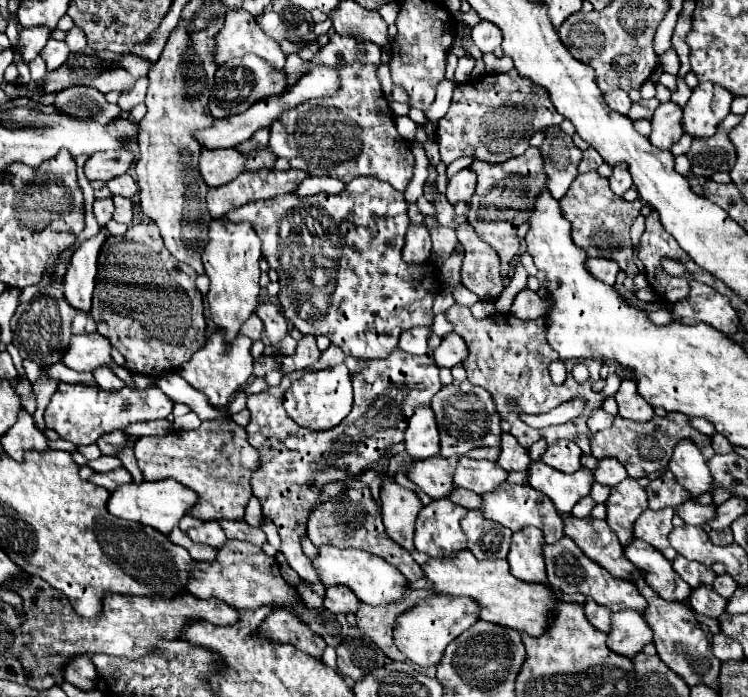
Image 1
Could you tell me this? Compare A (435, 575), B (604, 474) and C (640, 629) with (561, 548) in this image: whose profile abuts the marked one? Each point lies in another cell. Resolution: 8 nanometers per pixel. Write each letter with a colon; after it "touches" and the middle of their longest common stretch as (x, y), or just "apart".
A: touches (552, 588)
B: apart
C: touches (630, 609)

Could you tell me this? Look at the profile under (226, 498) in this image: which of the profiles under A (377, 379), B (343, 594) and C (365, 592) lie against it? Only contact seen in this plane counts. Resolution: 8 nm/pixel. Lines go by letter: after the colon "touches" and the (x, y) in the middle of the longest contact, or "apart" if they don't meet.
A: touches (258, 458)
B: apart
C: apart

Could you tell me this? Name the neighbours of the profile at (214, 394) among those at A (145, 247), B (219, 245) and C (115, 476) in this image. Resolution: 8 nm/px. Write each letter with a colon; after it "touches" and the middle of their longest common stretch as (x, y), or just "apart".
A: touches (192, 356)
B: touches (226, 338)
C: apart

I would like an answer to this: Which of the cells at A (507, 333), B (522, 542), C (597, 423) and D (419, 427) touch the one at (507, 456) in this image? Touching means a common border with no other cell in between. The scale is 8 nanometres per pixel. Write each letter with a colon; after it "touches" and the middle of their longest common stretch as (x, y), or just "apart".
A: touches (517, 440)
B: apart
C: apart
D: apart

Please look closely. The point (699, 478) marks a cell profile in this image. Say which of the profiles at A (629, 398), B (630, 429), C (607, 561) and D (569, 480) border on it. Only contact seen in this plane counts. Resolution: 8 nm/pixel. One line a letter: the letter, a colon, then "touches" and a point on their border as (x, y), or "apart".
A: apart
B: touches (693, 442)
C: apart
D: apart

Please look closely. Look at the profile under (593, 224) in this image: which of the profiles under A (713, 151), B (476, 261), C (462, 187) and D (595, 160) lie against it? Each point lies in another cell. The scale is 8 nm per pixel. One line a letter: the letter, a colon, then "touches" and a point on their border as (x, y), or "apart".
A: apart
B: apart
C: apart
D: touches (587, 172)

